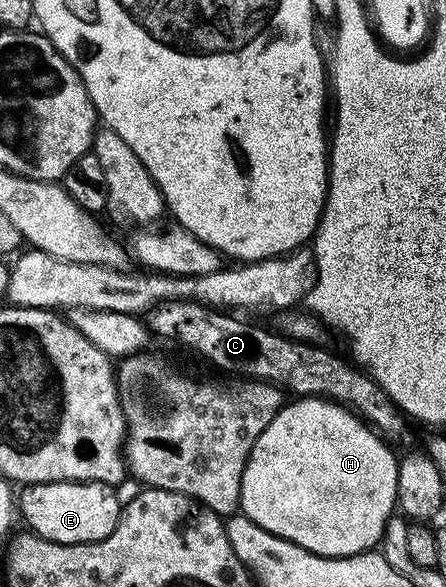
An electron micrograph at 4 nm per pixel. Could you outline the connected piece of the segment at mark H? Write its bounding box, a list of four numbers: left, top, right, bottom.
[240,397,398,557]

